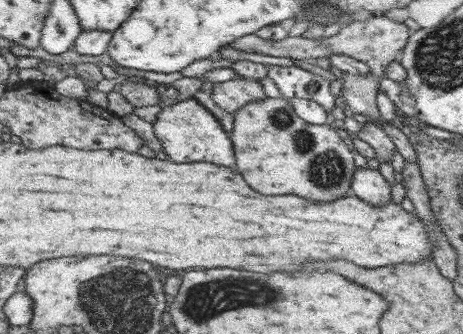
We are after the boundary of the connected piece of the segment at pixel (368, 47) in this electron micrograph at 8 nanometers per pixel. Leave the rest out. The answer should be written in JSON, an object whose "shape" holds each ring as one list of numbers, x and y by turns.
{"shape":[[375,17,375,19,357,18,347,27,342,28,338,34,330,36,323,41,323,53,337,53,337,55,350,55,357,60,367,62,371,67,371,73,377,76,386,76,385,67,391,61,402,60,403,53,409,43,409,38,415,34,403,22,398,23,387,17]]}

